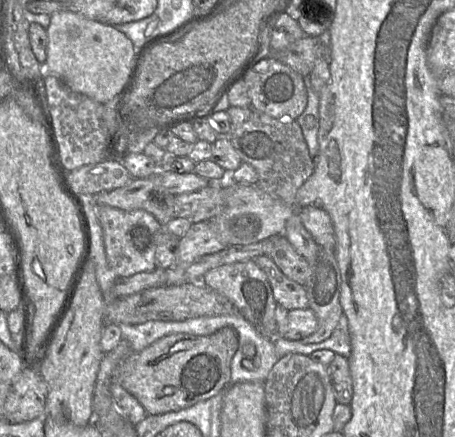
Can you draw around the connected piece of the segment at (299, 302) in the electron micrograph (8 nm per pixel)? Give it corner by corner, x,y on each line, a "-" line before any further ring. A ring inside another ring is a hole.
263,255
253,259
262,269
273,291
273,297
282,311
309,308
305,286
285,276
272,259

